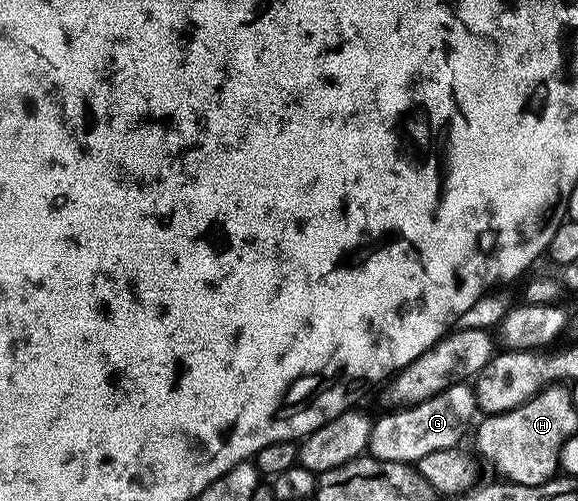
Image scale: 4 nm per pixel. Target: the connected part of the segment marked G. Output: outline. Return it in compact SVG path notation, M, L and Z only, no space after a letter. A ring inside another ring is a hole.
M464 381L454 383L426 401L389 410L389 415L382 416L378 421L376 419L371 424L367 454L382 461L419 464L420 459L426 457L426 453L457 446L472 414L477 414L477 411L473 388Z

